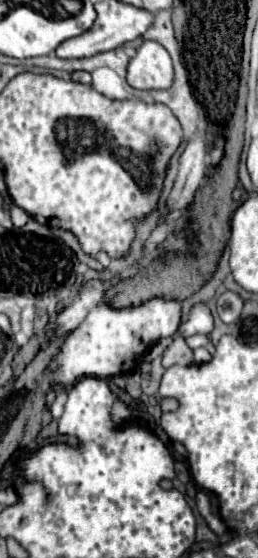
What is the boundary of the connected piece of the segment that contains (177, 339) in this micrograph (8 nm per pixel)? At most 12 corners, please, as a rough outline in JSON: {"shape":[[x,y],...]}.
{"shape":[[174,336],[162,354],[162,366],[194,362],[182,336]]}

